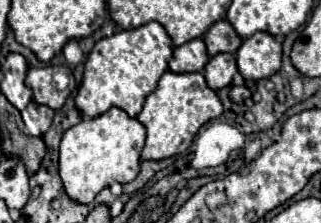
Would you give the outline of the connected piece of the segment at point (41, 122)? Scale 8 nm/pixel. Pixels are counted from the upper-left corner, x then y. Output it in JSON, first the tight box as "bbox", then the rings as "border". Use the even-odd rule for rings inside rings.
{"bbox":[23,101,55,135],"border":[[[31,101],[31,105],[23,111],[23,121],[31,135],[45,135],[53,123],[53,115],[55,113],[45,105],[35,105],[35,101]]]}

